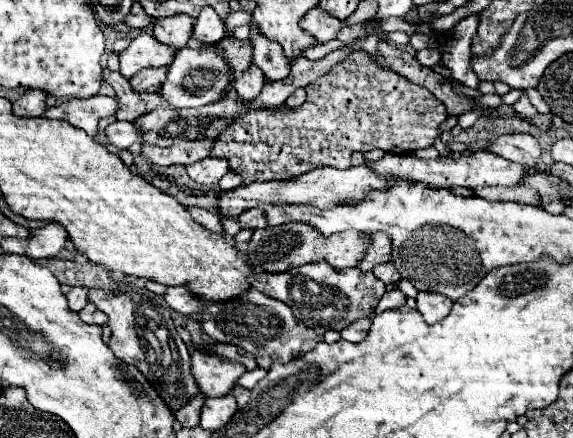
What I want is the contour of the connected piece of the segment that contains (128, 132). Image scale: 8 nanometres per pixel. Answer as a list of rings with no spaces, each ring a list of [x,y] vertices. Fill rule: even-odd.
[[[122,120],[112,122],[106,128],[106,134],[108,134],[110,144],[114,144],[120,150],[124,150],[124,148],[130,150],[130,148],[138,146],[142,142],[142,136],[144,136],[142,130],[134,122],[122,122]]]

